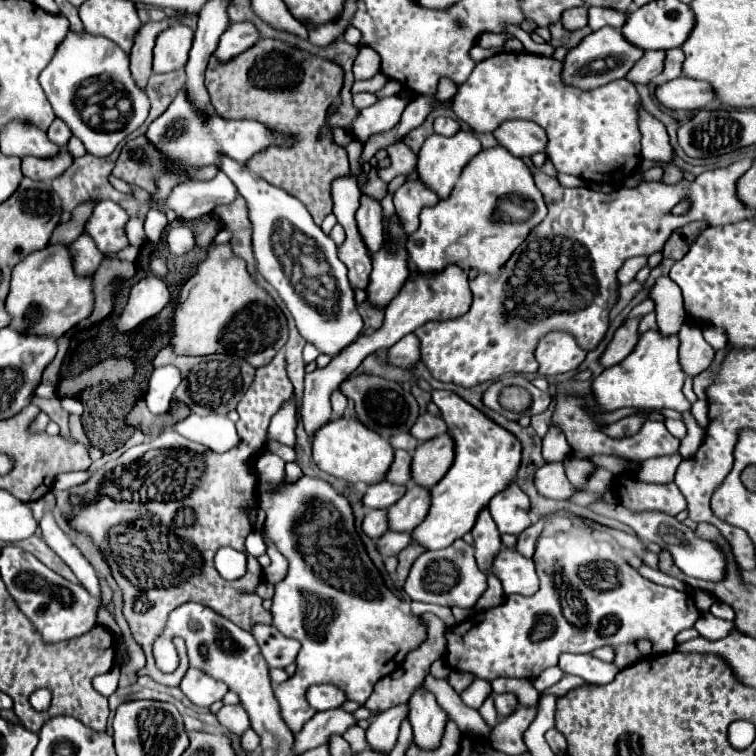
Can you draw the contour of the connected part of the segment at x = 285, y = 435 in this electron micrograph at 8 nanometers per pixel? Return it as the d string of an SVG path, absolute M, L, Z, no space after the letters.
M291 396L291 400L285 400L285 406L281 406L281 412L277 412L269 426L269 440L281 440L287 446L295 446L297 434L297 400Z

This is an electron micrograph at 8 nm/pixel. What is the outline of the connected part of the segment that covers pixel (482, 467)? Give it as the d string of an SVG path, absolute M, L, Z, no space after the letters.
M431 388L431 396L455 440L455 462L445 478L431 488L431 510L411 534L413 542L423 544L427 550L439 550L451 546L457 538L471 532L479 512L489 506L489 500L513 484L521 464L523 446L515 434L487 418L459 394Z

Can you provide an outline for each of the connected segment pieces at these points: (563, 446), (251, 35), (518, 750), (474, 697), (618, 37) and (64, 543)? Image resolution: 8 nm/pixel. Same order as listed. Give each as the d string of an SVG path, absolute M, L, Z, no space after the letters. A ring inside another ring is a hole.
M549 428L547 436L543 438L543 458L545 462L559 462L559 460L565 460L569 456L571 448L565 440L565 436L561 434L559 428Z
M249 20L245 22L233 22L225 34L221 36L219 40L219 46L215 50L215 56L221 60L221 62L227 62L231 60L233 56L245 52L247 48L251 48L257 40L261 38L257 26Z
M517 708L511 716L501 718L489 736L489 744L503 754L523 754L525 742L523 732L529 728L533 718L537 716L537 708Z
M475 680L475 682L461 694L461 700L463 700L469 708L479 708L489 694L491 694L489 682L485 682L485 680Z
M605 26L605 28L589 34L577 48L569 50L569 54L563 62L563 80L571 86L581 88L581 90L593 90L597 86L603 86L603 84L611 82L611 80L625 78L627 72L633 68L633 64L643 54L645 54L645 50L627 42L619 28Z
M51 491L44 497L45 512L43 520L41 520L41 534L45 544L73 570L73 574L79 578L79 582L93 594L101 598L101 590L99 590L99 578L97 572L93 570L93 566L87 562L87 558L81 554L81 550L71 542L71 538L57 526L55 518L53 518L52 510L56 505L56 500Z

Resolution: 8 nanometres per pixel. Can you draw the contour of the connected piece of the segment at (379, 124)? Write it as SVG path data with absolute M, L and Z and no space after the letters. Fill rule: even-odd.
M399 96L383 98L377 104L363 108L359 112L357 120L353 122L351 134L357 136L361 142L365 142L371 134L391 130L399 122L403 110L405 110L405 102Z

